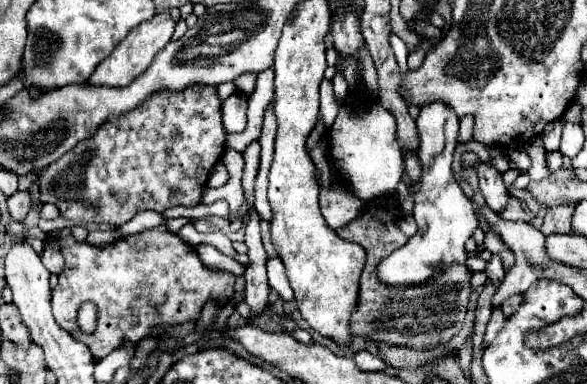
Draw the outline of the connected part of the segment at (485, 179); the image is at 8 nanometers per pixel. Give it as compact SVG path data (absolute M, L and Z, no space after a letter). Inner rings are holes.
M481 163L481 165L477 165L477 175L479 175L479 187L483 191L487 205L495 213L501 213L507 207L507 199L509 199L501 173L495 171L493 167L489 167L487 163Z

